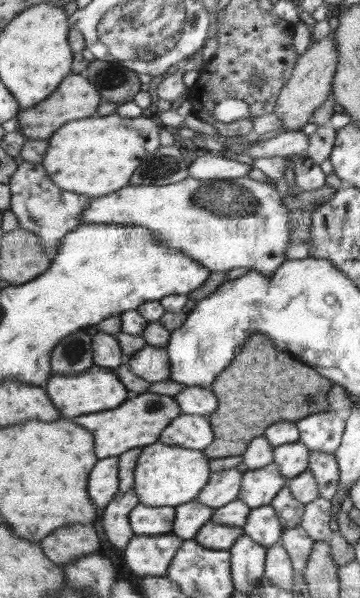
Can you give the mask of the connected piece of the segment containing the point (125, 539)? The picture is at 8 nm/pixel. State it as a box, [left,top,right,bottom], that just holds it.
[103,490,139,550]

